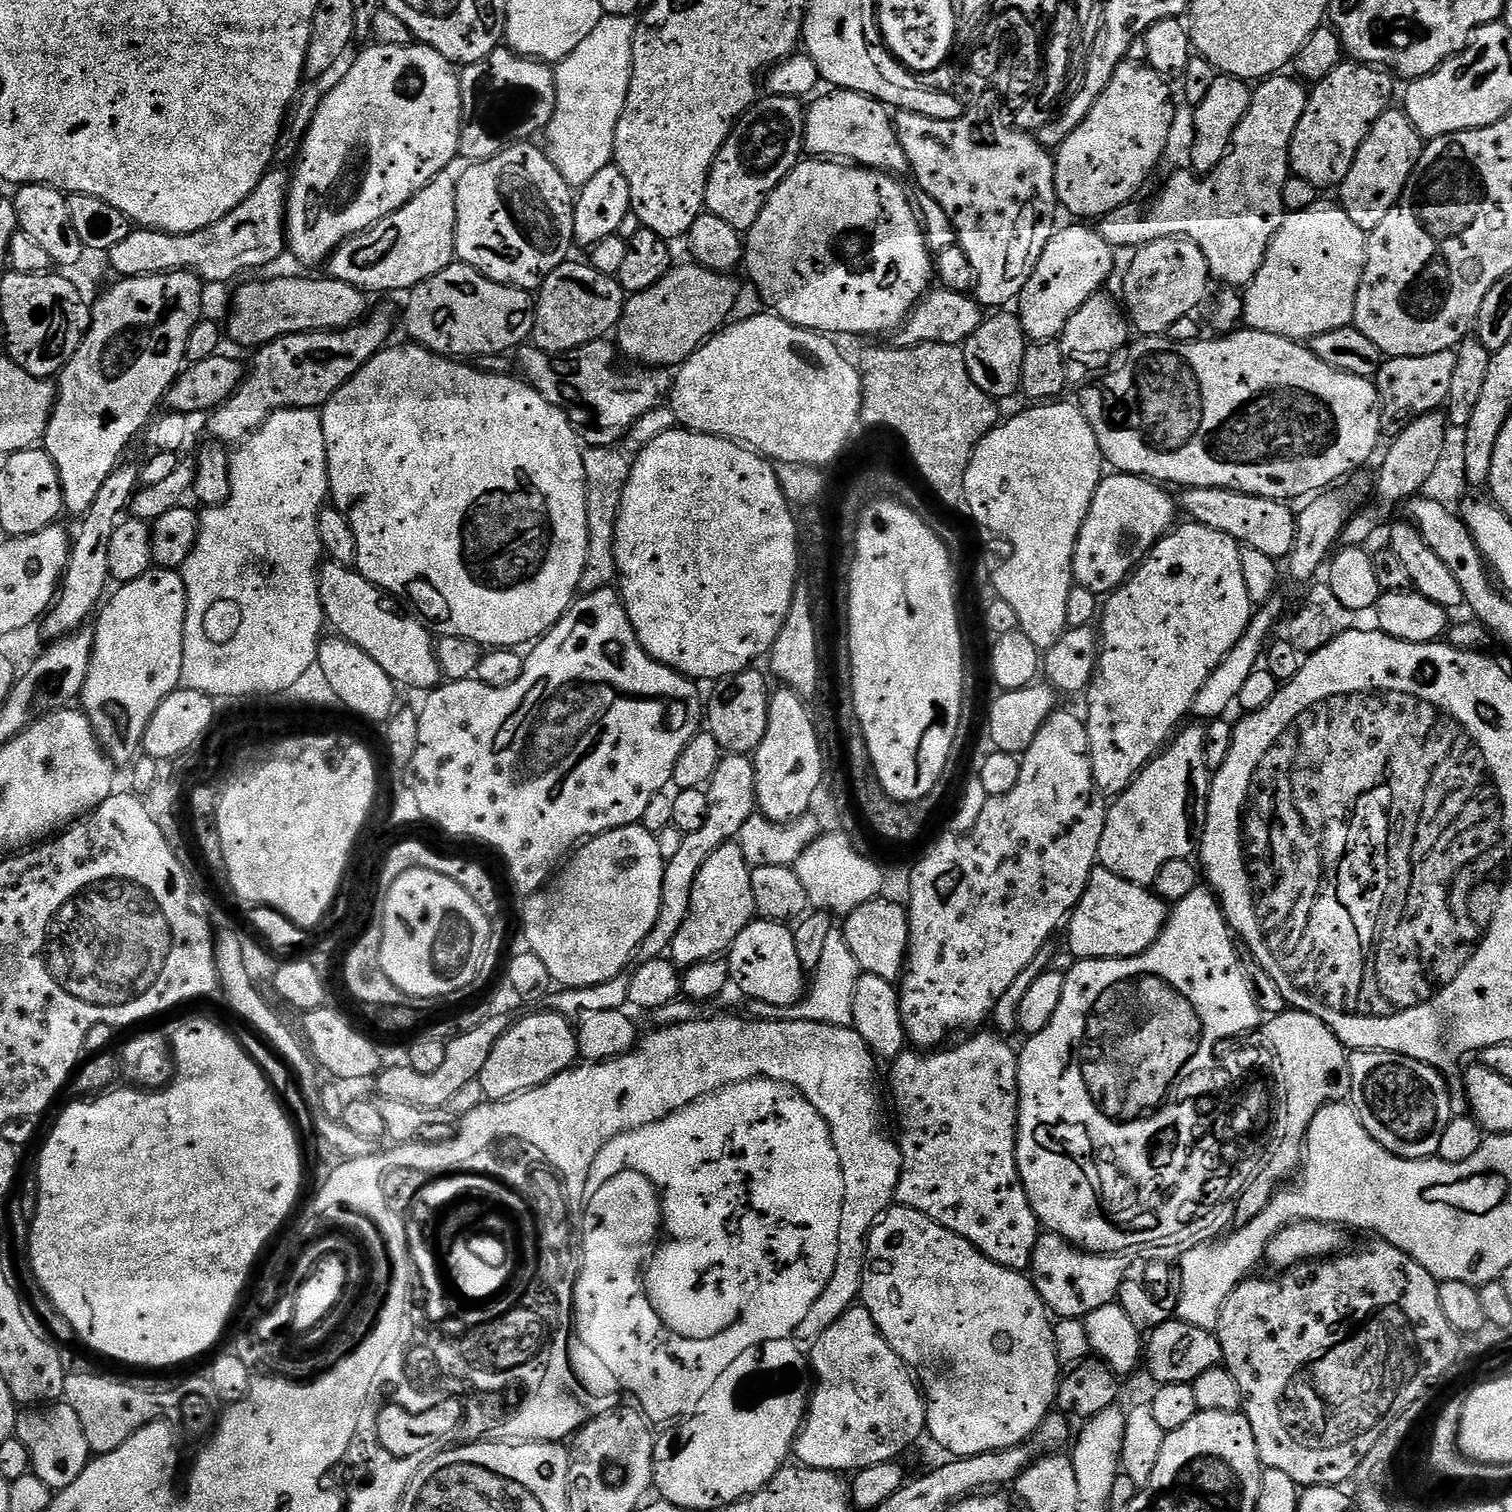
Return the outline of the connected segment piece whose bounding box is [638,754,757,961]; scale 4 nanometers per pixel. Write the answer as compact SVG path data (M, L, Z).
M725 755L721 759L718 770L714 770L711 780L706 785L710 814L706 814L706 823L702 830L694 830L685 835L682 846L678 846L678 854L670 858L664 865L662 878L662 906L658 910L658 922L654 930L646 936L638 953L641 961L659 960L671 949L678 930L682 930L682 922L688 917L690 898L694 890L694 882L698 878L698 870L723 844L735 841L743 833L746 822L757 811L756 807L756 766L748 756Z

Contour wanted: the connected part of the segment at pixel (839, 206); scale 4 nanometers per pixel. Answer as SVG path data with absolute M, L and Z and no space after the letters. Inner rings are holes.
M804 158L797 163L796 167L789 172L788 176L777 186L777 188L768 193L768 200L764 204L764 208L758 214L758 218L754 222L752 228L747 229L746 232L746 243L744 244L744 258L742 261L743 267L748 267L748 276L752 279L754 287L760 291L760 296L769 304L771 311L783 318L788 320L792 324L797 324L800 328L810 328L813 332L823 332L825 334L837 334L836 332L849 332L852 336L864 336L867 332L888 332L891 333L893 330L900 327L908 318L909 312L916 307L920 302L921 296L925 295L929 291L930 285L934 280L934 256L933 253L928 250L928 243L924 240L924 230L922 227L921 217L918 215L917 209L908 201L908 196L904 193L904 188L899 184L895 175L887 172L881 172L878 168L868 168L865 166L857 166L852 162L837 162L832 158Z

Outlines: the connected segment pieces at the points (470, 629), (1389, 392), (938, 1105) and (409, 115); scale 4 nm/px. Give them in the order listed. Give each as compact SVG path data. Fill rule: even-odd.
M407 343L385 346L324 403L320 412L326 438L330 500L347 514L354 538L358 538L358 558L354 567L377 588L383 588L401 601L409 600L416 607L415 615L430 626L433 633L470 638L489 649L519 649L520 644L531 645L549 632L572 607L580 592L582 570L586 570L588 514L582 441L564 411L546 402L546 398L523 379L515 380L511 374L481 372L471 363L439 355L422 344Z
M1455 351L1426 354L1425 356L1393 356L1385 359L1374 377L1376 392L1380 395L1383 419L1387 423L1389 420L1390 423L1396 424L1395 426L1403 426L1415 420L1417 416L1424 416L1427 412L1443 409L1450 394L1450 381L1454 378L1455 365Z
M988 1030L988 1032L980 1032L980 1033L979 1033L979 1032L980 1032L980 1031L977 1031L977 1032L976 1032L976 1033L975 1033L975 1034L972 1034L972 1035L976 1035L976 1034L977 1034L977 1036L972 1036L972 1037L970 1037L970 1038L969 1038L969 1040L964 1040L964 1041L962 1041L962 1042L961 1042L961 1044L956 1044L956 1045L954 1045L954 1046L953 1046L953 1048L948 1048L948 1047L949 1047L949 1046L944 1046L944 1047L941 1047L941 1048L940 1048L940 1049L939 1049L939 1050L905 1050L905 1051L904 1051L904 1052L903 1052L903 1054L902 1054L902 1055L900 1055L900 1056L899 1056L899 1057L898 1057L898 1058L897 1058L897 1060L893 1060L893 1061L891 1061L891 1064L890 1064L890 1068L892 1068L892 1096L893 1096L893 1098L894 1098L894 1099L896 1099L896 1116L897 1116L897 1118L898 1118L898 1119L900 1119L900 1136L899 1136L899 1135L898 1135L898 1143L899 1143L899 1145L900 1145L900 1157L901 1157L901 1158L902 1158L902 1166L901 1166L901 1167L900 1167L900 1181L899 1181L899 1182L898 1182L898 1186L897 1186L897 1187L896 1187L896 1198L895 1198L895 1203L896 1203L896 1204L897 1204L897 1205L899 1205L899 1207L901 1207L901 1208L913 1208L913 1209L914 1209L914 1210L918 1210L918 1211L919 1211L919 1212L921 1212L921 1213L922 1213L922 1214L926 1214L926 1218L930 1218L930 1219L931 1219L931 1220L933 1220L933 1221L934 1221L934 1222L938 1222L938 1223L939 1223L939 1224L941 1224L941 1225L942 1225L942 1226L946 1226L946 1230L950 1230L950 1231L951 1231L951 1232L953 1232L953 1233L954 1233L954 1234L958 1234L958 1235L959 1235L959 1236L961 1236L961 1237L962 1237L962 1238L966 1238L966 1242L970 1242L970 1243L971 1243L971 1244L972 1244L972 1245L973 1245L973 1246L975 1246L975 1248L977 1248L977 1250L978 1250L978 1251L979 1251L979 1252L980 1252L980 1253L981 1253L981 1254L983 1254L983 1255L984 1255L984 1256L988 1256L988 1257L989 1257L989 1258L990 1258L990 1259L992 1259L992 1261L994 1261L994 1262L995 1262L995 1263L996 1263L996 1264L1001 1264L1001 1266L1003 1266L1003 1267L1004 1267L1004 1268L1013 1268L1013 1270L1015 1270L1015 1272L1024 1272L1024 1271L1025 1271L1025 1269L1027 1269L1027 1268L1028 1268L1028 1267L1029 1267L1029 1265L1031 1265L1031 1263L1032 1263L1032 1255L1033 1255L1033 1254L1034 1254L1034 1246L1035 1246L1035 1245L1036 1245L1036 1240L1037 1240L1037 1238L1039 1238L1039 1237L1040 1237L1040 1233L1041 1233L1041 1231L1042 1231L1042 1225L1041 1225L1041 1223L1040 1223L1040 1221L1039 1221L1039 1220L1037 1220L1037 1218L1036 1218L1036 1215L1035 1215L1035 1214L1034 1214L1034 1210L1033 1210L1033 1209L1032 1209L1032 1207L1031 1207L1031 1206L1030 1206L1030 1198L1029 1198L1029 1197L1028 1197L1028 1195L1027 1195L1027 1194L1026 1194L1026 1190L1025 1190L1025 1189L1024 1189L1024 1183L1023 1183L1023 1182L1022 1182L1022 1178L1021 1178L1021 1177L1020 1177L1020 1171L1019 1171L1019 1170L1018 1170L1018 1158L1017 1158L1017 1157L1016 1157L1016 1128L1017 1128L1017 1127L1018 1127L1018 1125L1020 1125L1020 1091L1019 1091L1019 1090L1018 1090L1018 1066L1019 1066L1019 1065L1020 1065L1020 1061L1019 1061L1019 1059L1018 1059L1018 1052L1017 1052L1017 1049L1015 1049L1015 1050L1014 1050L1014 1049L1012 1049L1012 1048L1011 1048L1011 1046L1010 1046L1010 1045L1008 1045L1008 1044L1007 1044L1007 1042L1009 1042L1009 1041L1008 1041L1008 1040L1007 1040L1007 1039L1005 1039L1005 1037L1004 1037L1004 1036L1003 1036L1003 1035L999 1035L999 1034L997 1034L997 1033L996 1033L996 1032L995 1032L995 1031L992 1031L992 1030Z
M411 42L412 44L376 44L373 48L368 48L352 65L348 68L348 73L325 94L320 100L320 105L316 108L316 113L312 116L312 121L308 124L308 133L304 136L304 145L300 148L300 165L297 166L296 172L292 176L292 189L288 192L288 215L286 217L286 244L298 259L304 264L320 264L323 265L325 261L331 257L332 253L340 247L344 241L356 236L359 232L364 232L370 226L374 226L383 216L388 216L394 210L401 208L406 202L410 202L410 198L414 198L414 194L418 194L425 186L436 177L443 168L449 167L453 162L452 159L457 159L460 150L460 126L464 122L464 107L462 106L462 94L460 93L460 77L457 69L454 67L452 61L446 59L444 55L436 48L431 48L428 44L421 44L419 42Z

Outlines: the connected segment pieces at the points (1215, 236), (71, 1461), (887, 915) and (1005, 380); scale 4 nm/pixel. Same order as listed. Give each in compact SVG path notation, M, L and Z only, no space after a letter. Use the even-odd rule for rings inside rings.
M1277 74L1259 81L1252 92L1250 106L1238 122L1232 135L1232 143L1220 159L1220 164L1201 176L1191 171L1174 173L1165 182L1164 189L1157 194L1156 201L1145 212L1136 202L1129 202L1099 217L1098 231L1102 239L1114 250L1136 250L1152 240L1184 237L1201 248L1213 281L1221 280L1224 286L1231 286L1236 290L1251 284L1262 266L1264 255L1278 226L1282 226L1286 215L1282 202L1282 186L1286 186L1290 175L1288 147L1292 145L1292 135L1308 105L1309 89L1303 86L1305 87L1299 79L1288 74Z
M63 1402L21 1407L16 1414L15 1439L26 1446L32 1459L31 1471L54 1490L70 1486L94 1456L90 1442L86 1442L86 1430L82 1430L82 1422L78 1422L78 1414Z
M877 898L858 906L853 912L843 917L842 931L850 942L850 950L854 950L854 958L858 958L861 973L869 972L878 978L899 981L904 962L908 959L908 910L903 903L895 904L892 900Z
M1002 310L989 315L964 343L964 357L971 380L992 399L1003 400L1020 388L1022 358L1028 345L1019 317Z

